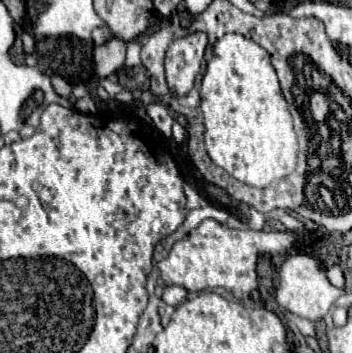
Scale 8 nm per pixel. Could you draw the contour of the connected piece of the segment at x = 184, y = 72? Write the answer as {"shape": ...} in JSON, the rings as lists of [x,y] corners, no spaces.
{"shape":[[[193,33],[173,41],[171,49],[167,49],[165,69],[167,69],[167,85],[173,97],[183,97],[193,89],[193,81],[195,75],[199,73],[205,47],[207,47],[207,35]]]}

